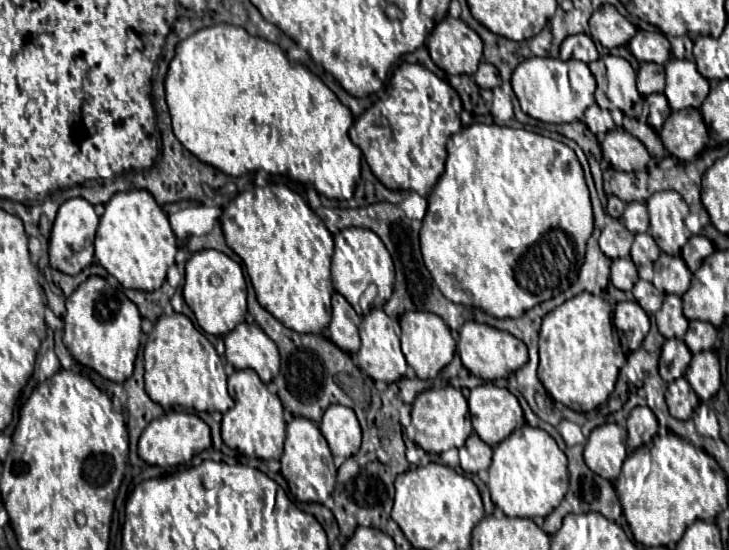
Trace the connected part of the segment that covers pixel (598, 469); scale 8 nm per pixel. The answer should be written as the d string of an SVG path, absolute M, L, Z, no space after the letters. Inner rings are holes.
M605 423L591 431L585 445L587 467L603 479L615 481L621 475L621 465L627 457L627 431L617 423Z

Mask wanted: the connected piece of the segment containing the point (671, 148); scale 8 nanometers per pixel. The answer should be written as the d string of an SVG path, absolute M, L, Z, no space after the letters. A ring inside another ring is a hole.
M691 107L673 111L659 135L669 155L679 161L693 161L703 151L709 137L701 113Z

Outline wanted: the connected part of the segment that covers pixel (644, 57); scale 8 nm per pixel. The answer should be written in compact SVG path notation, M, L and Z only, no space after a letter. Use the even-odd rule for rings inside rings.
M637 31L637 35L629 41L629 49L639 63L665 65L671 59L669 41L659 31Z

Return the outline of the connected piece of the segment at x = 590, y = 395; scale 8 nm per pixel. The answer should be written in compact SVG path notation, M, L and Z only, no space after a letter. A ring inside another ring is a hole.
M587 291L545 315L539 331L538 353L538 378L547 393L579 413L589 413L607 401L626 362L613 327L613 307L605 299Z

